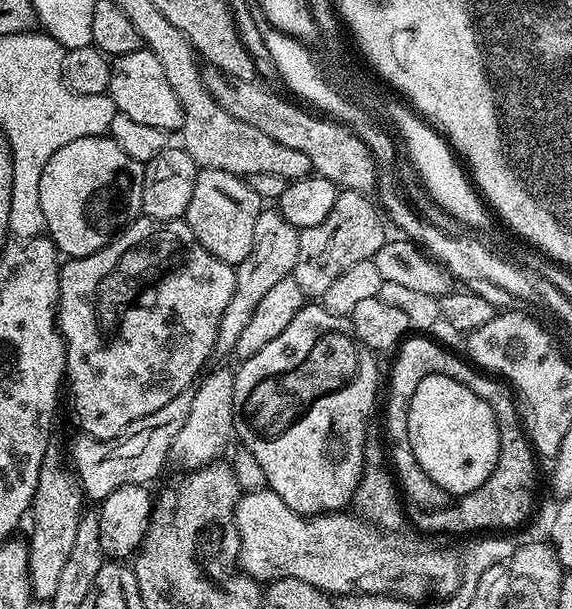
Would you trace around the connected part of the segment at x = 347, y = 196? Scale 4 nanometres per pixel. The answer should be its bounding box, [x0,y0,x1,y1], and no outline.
[291,190,387,297]

